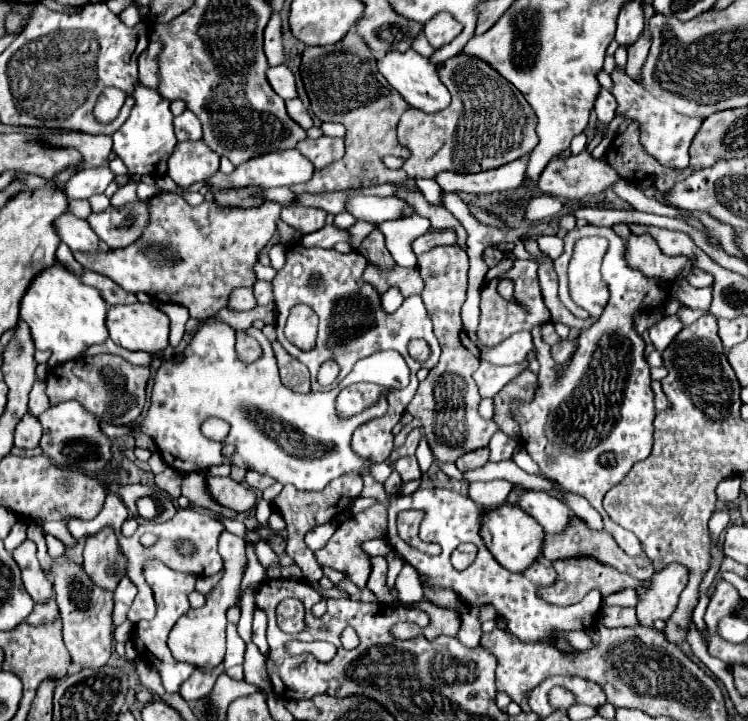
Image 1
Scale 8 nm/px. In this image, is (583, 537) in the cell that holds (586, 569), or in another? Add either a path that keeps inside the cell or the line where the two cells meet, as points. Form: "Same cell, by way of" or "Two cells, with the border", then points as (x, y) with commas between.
Two cells, with the border (553, 562), (568, 559), (593, 559), (605, 566), (616, 569), (616, 571), (622, 572), (624, 575), (629, 575), (648, 583)

